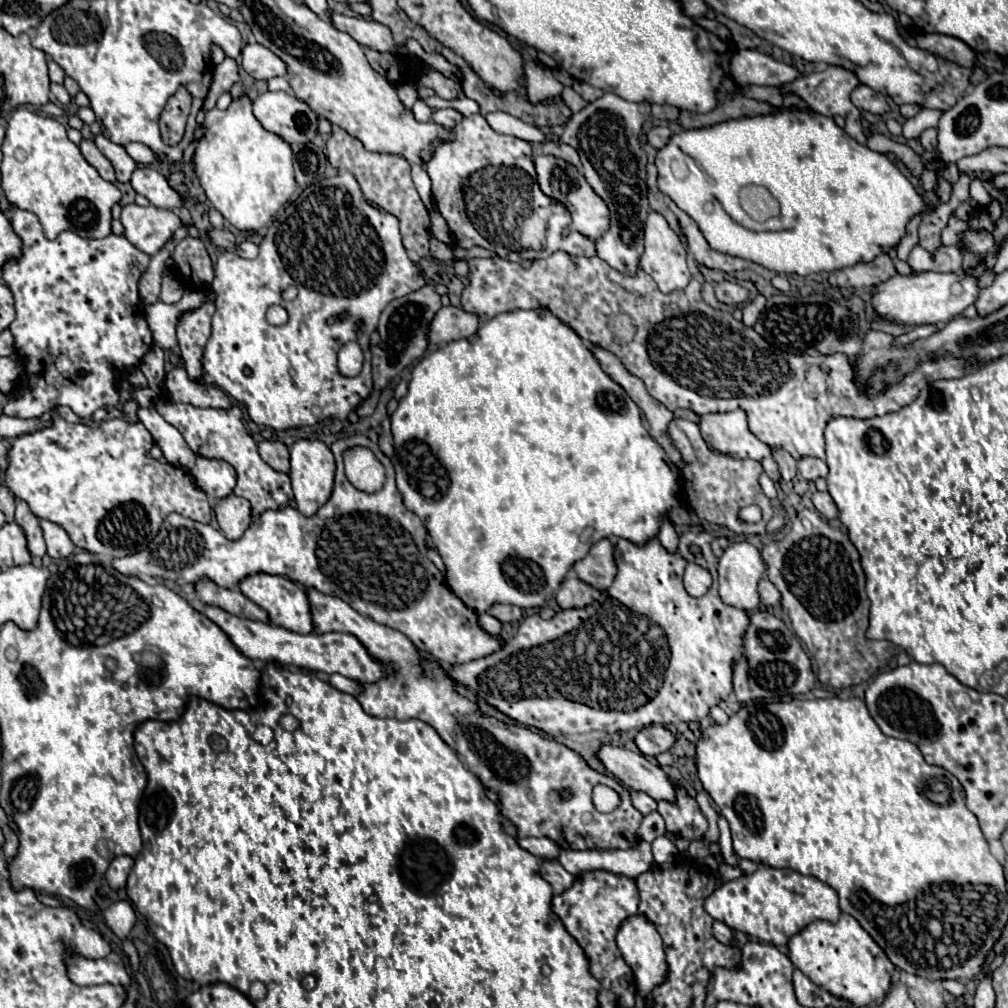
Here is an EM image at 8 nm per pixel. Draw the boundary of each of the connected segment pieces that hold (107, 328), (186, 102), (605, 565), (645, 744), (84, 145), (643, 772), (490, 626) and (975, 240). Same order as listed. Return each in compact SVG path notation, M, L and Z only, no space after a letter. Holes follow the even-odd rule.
M10 206L10 212L10 224L22 240L22 256L2 266L2 278L12 290L16 304L16 318L10 324L10 330L16 336L16 352L20 352L28 364L26 380L8 394L4 414L34 418L56 404L72 408L80 418L90 418L98 408L112 410L118 404L118 382L124 372L138 366L140 358L152 348L152 334L144 320L144 306L138 298L138 280L148 268L150 256L134 248L124 236L116 234L110 234L104 240L80 240L80 236L72 232L62 232L56 240L48 240L36 214L16 206ZM80 370L86 370L86 376L82 376Z
M180 88L166 104L159 118L162 140L165 144L174 146L178 144L185 132L185 126L190 114L190 96L186 88Z
M608 538L592 544L588 556L582 558L580 562L576 562L574 570L580 576L580 580L592 584L598 590L606 590L616 576L614 544L612 544L612 554L610 554L610 540Z
M650 726L642 728L636 734L634 742L644 756L658 756L660 752L666 752L674 744L674 734L664 726Z
M82 138L82 142L80 142L80 150L82 150L82 156L84 156L84 158L98 170L98 174L100 174L104 180L108 180L108 182L114 182L114 180L116 180L112 162L110 162L110 160L96 148L96 144L94 144L92 140Z
M602 746L600 760L608 772L614 774L630 790L640 790L650 794L654 800L666 800L670 804L676 802L676 788L668 774L658 766L646 760L642 754L630 752L628 748Z
M486 612L478 616L478 624L480 624L480 628L482 628L484 632L488 632L488 634L494 636L494 638L496 638L496 636L500 634L500 630L502 630L502 624L500 624L494 616L488 616Z
M966 230L966 232L962 234L962 238L966 240L968 250L980 254L982 258L986 258L988 252L996 252L996 250L1000 250L1000 248L994 244L992 234L986 232L986 230L982 230L982 232L970 232L970 230Z

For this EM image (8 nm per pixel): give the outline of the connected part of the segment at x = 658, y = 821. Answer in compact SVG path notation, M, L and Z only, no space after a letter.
M652 812L652 814L644 816L642 822L640 822L640 828L638 828L638 832L636 832L636 836L638 836L640 840L644 840L644 842L652 842L654 838L664 836L664 834L666 834L664 820L662 820L662 816L660 816L658 812Z

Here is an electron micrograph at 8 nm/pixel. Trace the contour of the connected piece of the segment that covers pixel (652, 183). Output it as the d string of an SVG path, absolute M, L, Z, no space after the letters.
M650 162L648 172L650 172L650 176L648 176L648 198L650 198L650 206L652 206L652 210L654 210L654 212L660 212L660 214L668 220L668 224L670 224L678 234L682 234L676 214L664 204L664 194L658 190L658 184L656 184L656 168L652 166L652 162Z

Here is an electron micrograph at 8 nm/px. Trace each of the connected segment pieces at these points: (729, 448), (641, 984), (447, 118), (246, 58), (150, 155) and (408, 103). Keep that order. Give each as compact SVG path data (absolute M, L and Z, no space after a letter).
M742 410L726 414L706 414L700 418L702 436L710 446L732 458L752 458L762 460L770 454L770 448L760 442L748 428L746 416Z
M644 914L628 916L618 928L616 942L618 942L618 948L620 948L626 964L634 972L634 980L636 980L640 996L648 996L654 986L658 986L658 984L662 984L666 980L668 966L666 966L666 954L664 954L662 938L660 938L656 926Z
M446 108L446 110L436 110L436 112L432 112L432 120L434 120L436 124L446 126L446 128L454 128L454 126L462 120L462 114L460 114L458 110L454 110L454 108Z
M254 42L242 48L242 66L256 80L270 80L274 76L286 76L286 64L266 46Z
M128 144L128 146L126 146L126 152L128 152L136 162L150 164L150 162L158 160L158 156L156 156L152 150L148 150L146 146L142 146L142 144Z
M402 84L402 86L398 86L398 96L400 96L400 100L404 102L406 108L412 108L412 104L418 100L416 88L414 88L412 84Z

